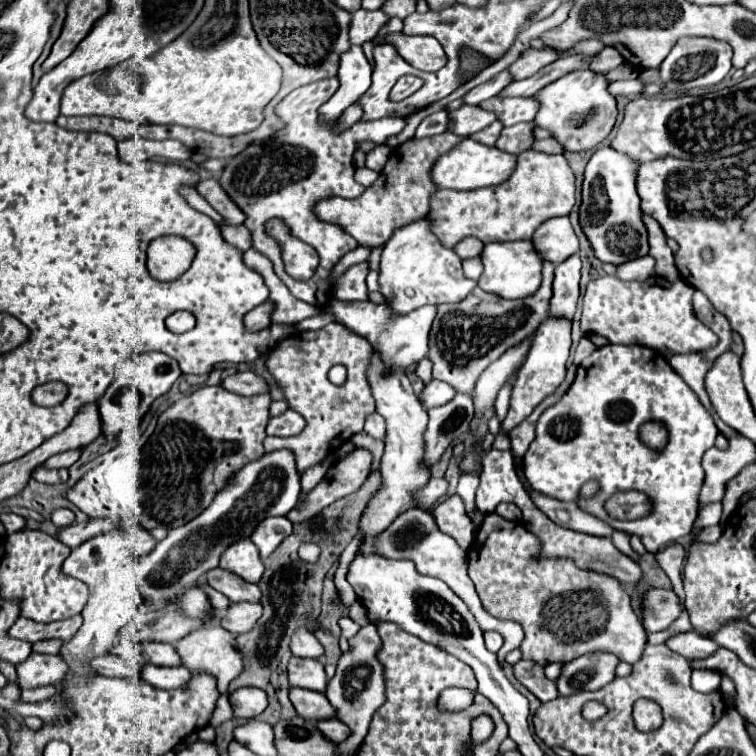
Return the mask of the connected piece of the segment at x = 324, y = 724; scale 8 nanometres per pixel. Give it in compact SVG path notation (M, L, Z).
M336 717L316 721L316 727L318 727L318 731L320 731L326 739L330 739L332 743L340 743L340 741L344 741L344 739L348 737L348 727L346 727L342 721L338 721Z

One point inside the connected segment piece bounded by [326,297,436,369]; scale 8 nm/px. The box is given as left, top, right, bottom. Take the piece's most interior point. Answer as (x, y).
(402, 341)

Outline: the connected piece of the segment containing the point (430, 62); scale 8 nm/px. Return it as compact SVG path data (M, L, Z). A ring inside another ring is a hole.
M392 33L386 37L386 43L392 43L400 57L420 71L438 71L440 67L446 65L446 53L434 37L428 35L410 37L402 33Z

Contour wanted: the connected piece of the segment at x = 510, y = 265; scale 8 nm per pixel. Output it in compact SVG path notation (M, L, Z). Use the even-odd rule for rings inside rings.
M508 241L508 243L486 243L482 249L484 273L478 279L478 287L496 293L504 299L520 299L532 295L540 287L542 257L534 251L532 241Z

